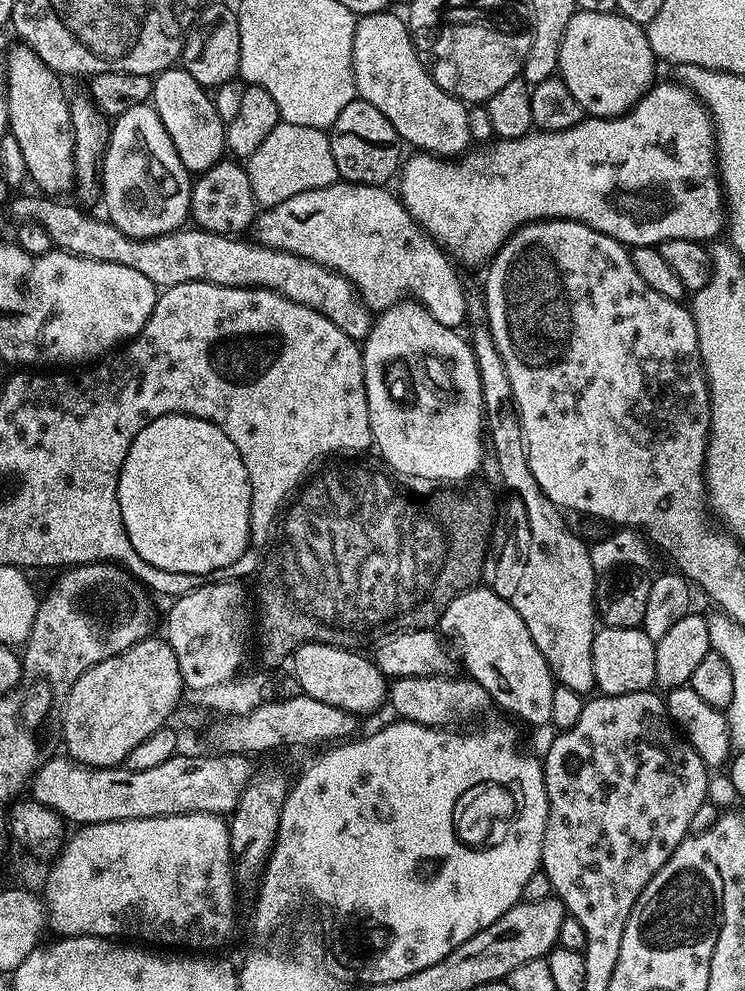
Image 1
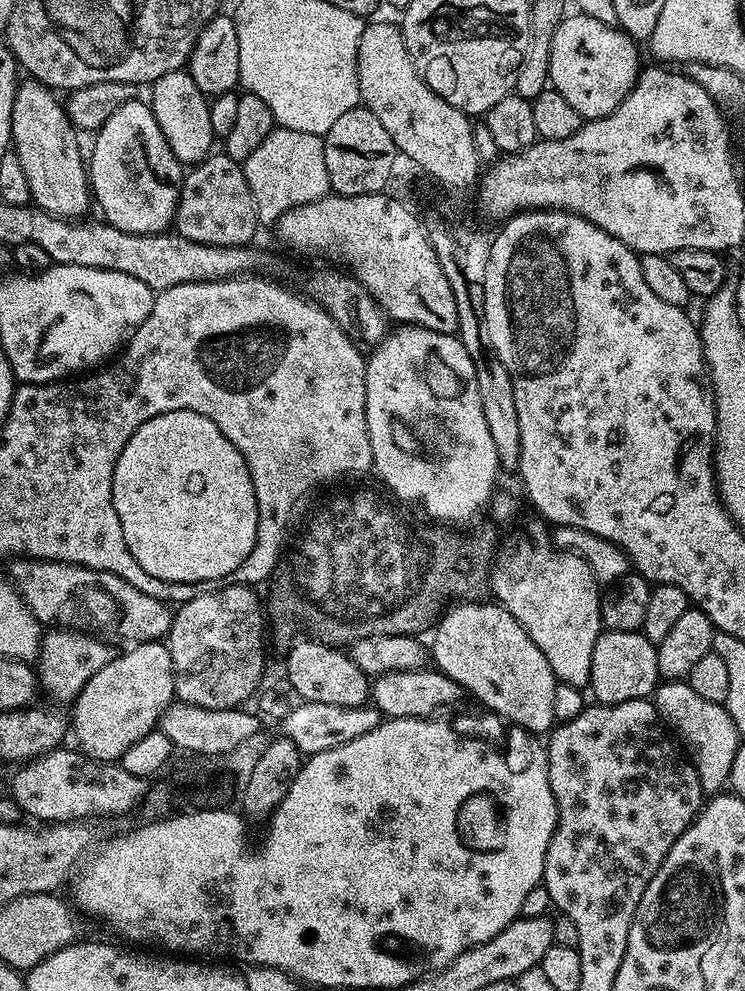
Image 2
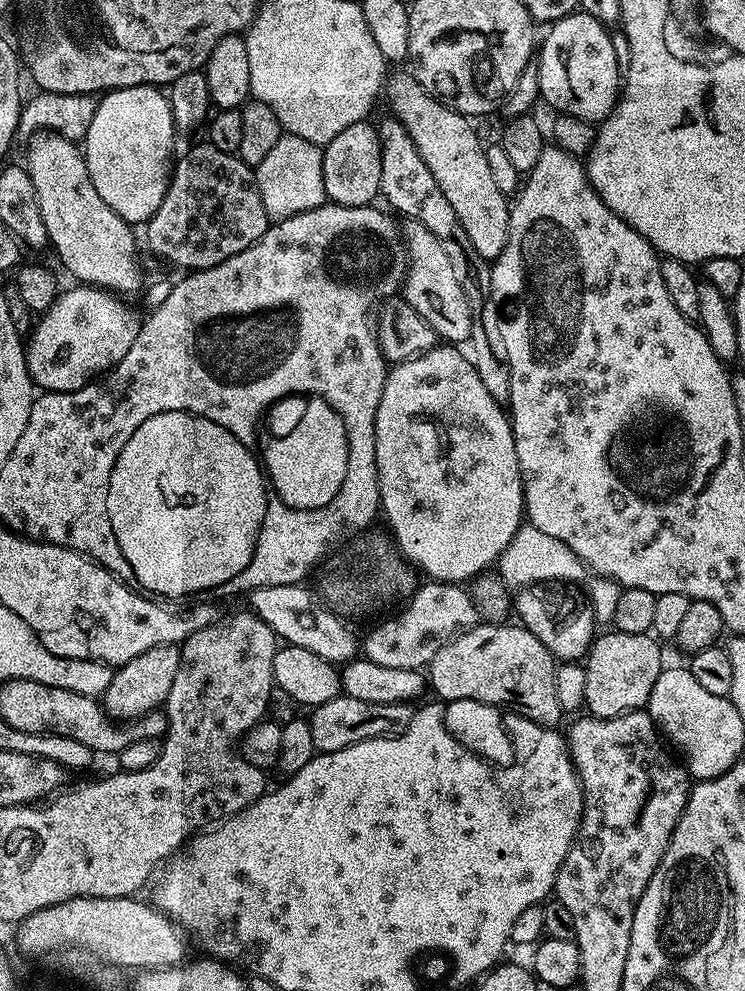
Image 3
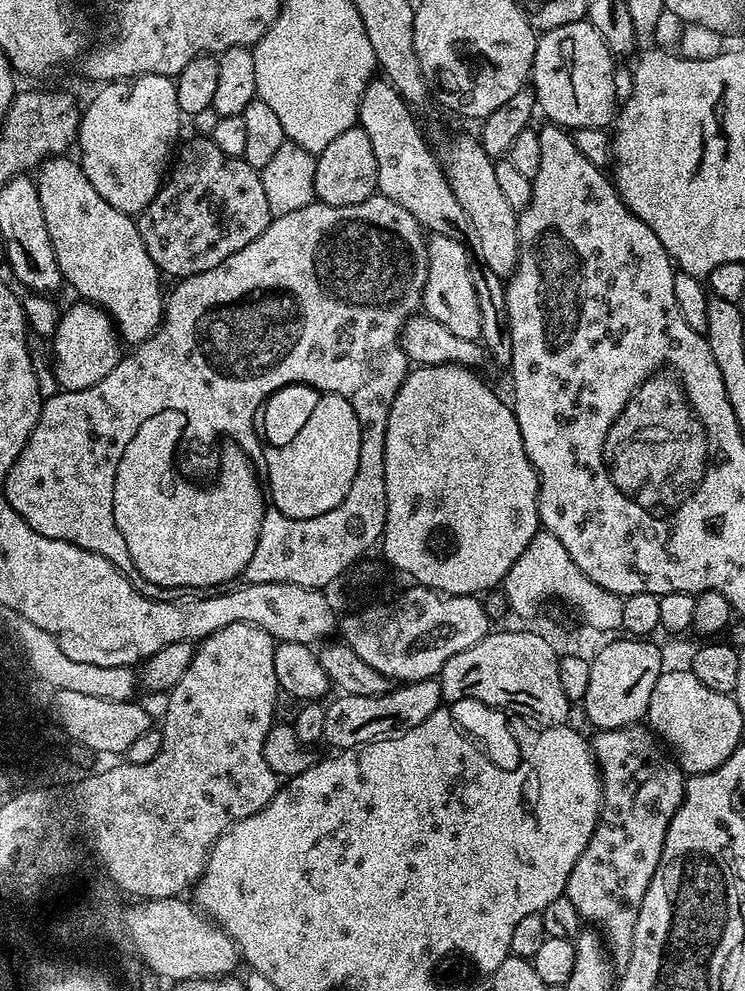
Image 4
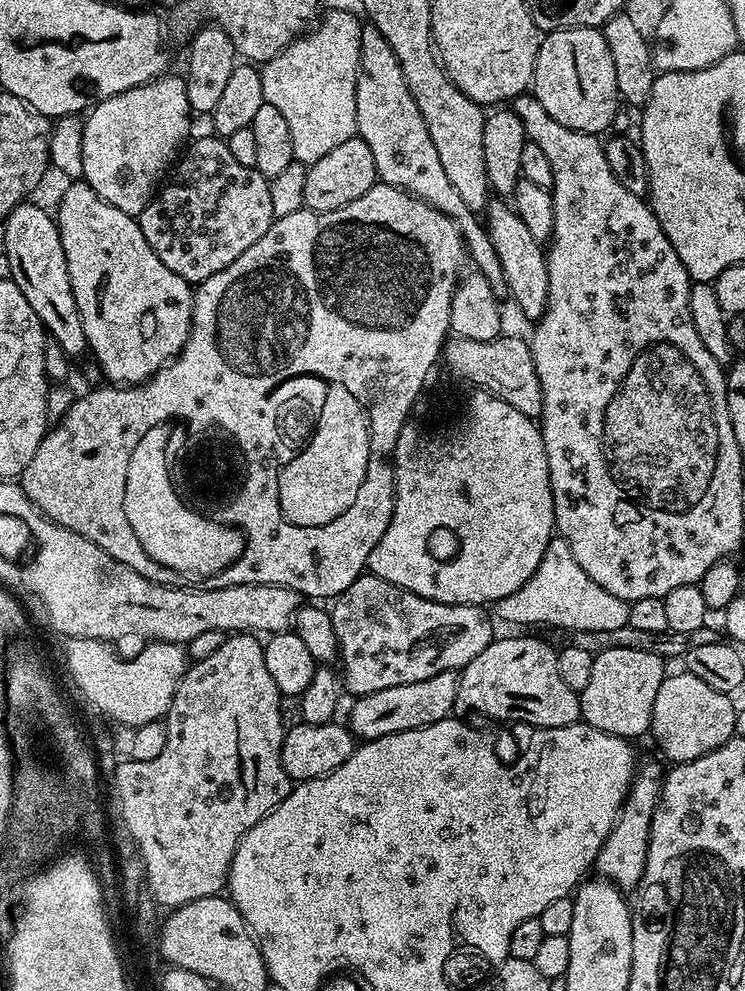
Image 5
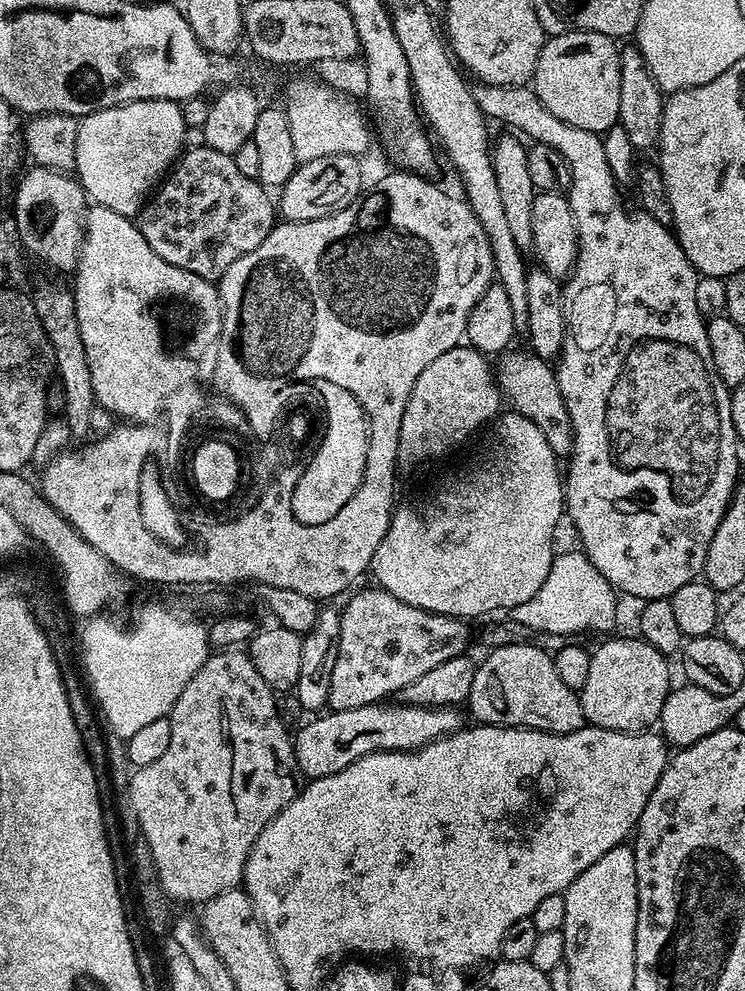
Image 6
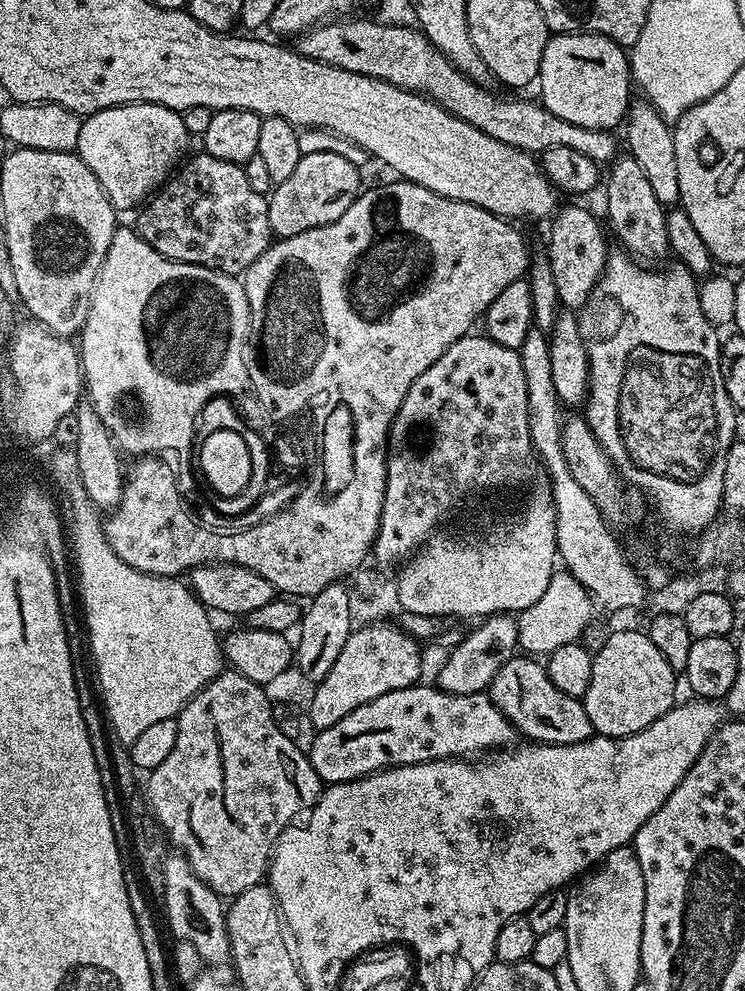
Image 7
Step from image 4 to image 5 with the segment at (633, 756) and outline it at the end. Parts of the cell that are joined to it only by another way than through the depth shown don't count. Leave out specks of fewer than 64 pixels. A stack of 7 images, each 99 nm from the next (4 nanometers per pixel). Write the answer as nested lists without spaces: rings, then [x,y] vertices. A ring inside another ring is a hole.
[[[648,760],[637,767],[632,784],[628,787],[628,797],[620,808],[620,816],[616,825],[610,830],[606,842],[602,842],[602,850],[598,850],[594,868],[603,879],[615,884],[621,890],[635,889],[639,884],[642,874],[646,870],[646,850],[650,842],[650,826],[656,803],[660,797],[662,783],[662,768],[654,761]]]

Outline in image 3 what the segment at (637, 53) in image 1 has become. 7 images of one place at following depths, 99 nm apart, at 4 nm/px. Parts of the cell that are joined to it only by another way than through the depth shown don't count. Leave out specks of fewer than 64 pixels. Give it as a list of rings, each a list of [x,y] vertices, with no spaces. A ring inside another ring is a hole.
[[[583,10],[555,21],[548,28],[547,38],[539,45],[538,59],[540,95],[547,107],[589,122],[603,122],[607,116],[612,115],[622,92],[622,71],[614,54],[614,46],[611,45],[609,29],[601,21],[595,20],[589,12]]]

